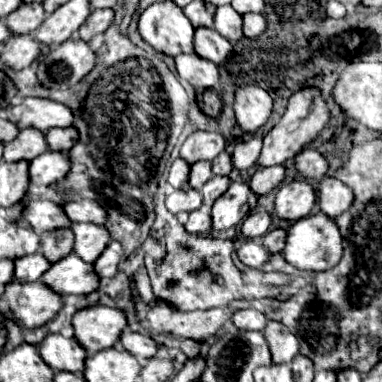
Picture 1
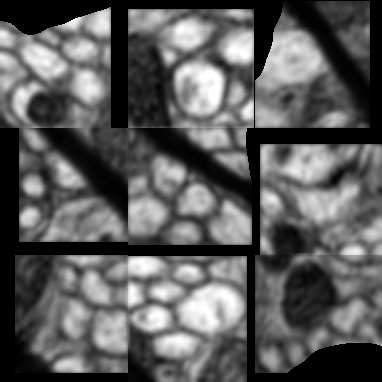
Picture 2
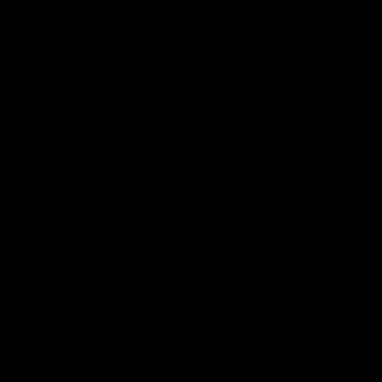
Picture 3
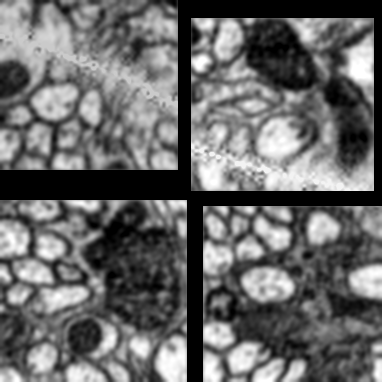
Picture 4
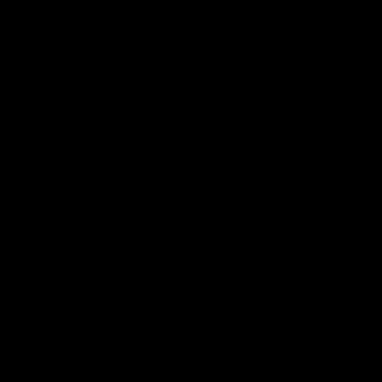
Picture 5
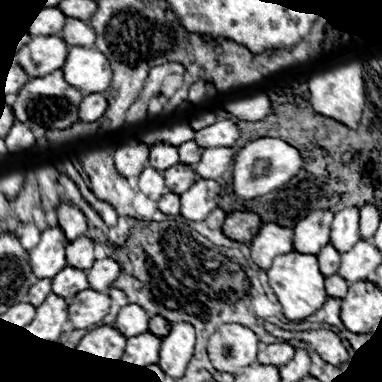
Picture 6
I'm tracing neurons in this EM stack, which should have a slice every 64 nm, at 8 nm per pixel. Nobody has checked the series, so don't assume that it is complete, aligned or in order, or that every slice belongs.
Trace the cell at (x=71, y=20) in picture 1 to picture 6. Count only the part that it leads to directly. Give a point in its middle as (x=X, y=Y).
(x=254, y=381)

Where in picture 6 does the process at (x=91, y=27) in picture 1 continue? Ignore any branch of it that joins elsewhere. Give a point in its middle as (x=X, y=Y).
(x=276, y=354)

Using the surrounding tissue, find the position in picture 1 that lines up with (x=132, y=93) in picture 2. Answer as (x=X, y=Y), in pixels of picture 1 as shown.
(x=381, y=252)

